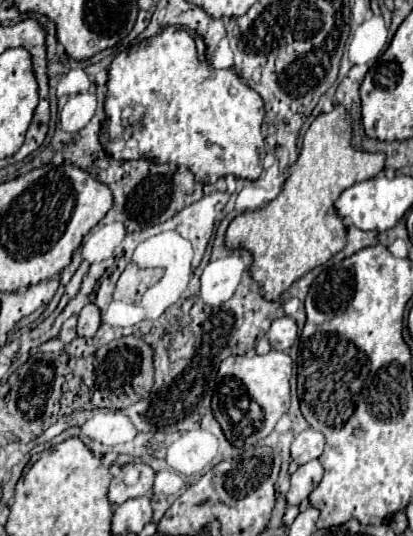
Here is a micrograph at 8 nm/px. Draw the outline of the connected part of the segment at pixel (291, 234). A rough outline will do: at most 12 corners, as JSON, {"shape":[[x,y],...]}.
{"shape":[[343,105],[303,139],[281,195],[231,221],[267,301],[347,245],[333,201],[379,175]]}

